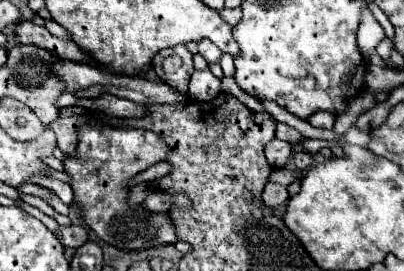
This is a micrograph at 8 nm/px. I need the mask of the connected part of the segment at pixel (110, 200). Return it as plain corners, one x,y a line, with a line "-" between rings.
88,121
82,125
78,133
76,157
66,155
64,171
72,177
74,201
82,207
86,223
102,241
128,251
178,241
168,213
154,215
144,211
142,207
130,207
126,203
126,195
130,189
128,181
150,165
164,161
166,151
168,145
164,145
164,141
150,131
126,127
118,129
102,121

